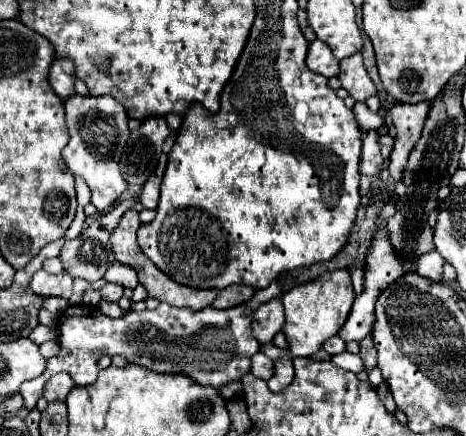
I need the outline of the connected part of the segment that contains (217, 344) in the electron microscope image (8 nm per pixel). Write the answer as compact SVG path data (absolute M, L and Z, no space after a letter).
M275 280L269 288L257 290L253 300L227 310L205 308L193 312L189 308L173 308L169 304L159 304L155 310L143 312L125 312L121 318L103 316L97 308L87 306L71 306L61 316L59 328L59 344L61 352L55 358L47 360L47 368L39 378L33 378L21 386L21 396L25 400L25 408L33 410L37 400L45 390L45 382L57 372L69 372L77 386L89 386L97 380L97 362L101 356L125 356L129 362L139 366L147 366L157 372L183 372L189 378L197 380L203 386L221 388L233 380L241 380L241 376L249 374L251 356L261 350L261 344L253 340L251 318L259 304L277 298L283 286Z

